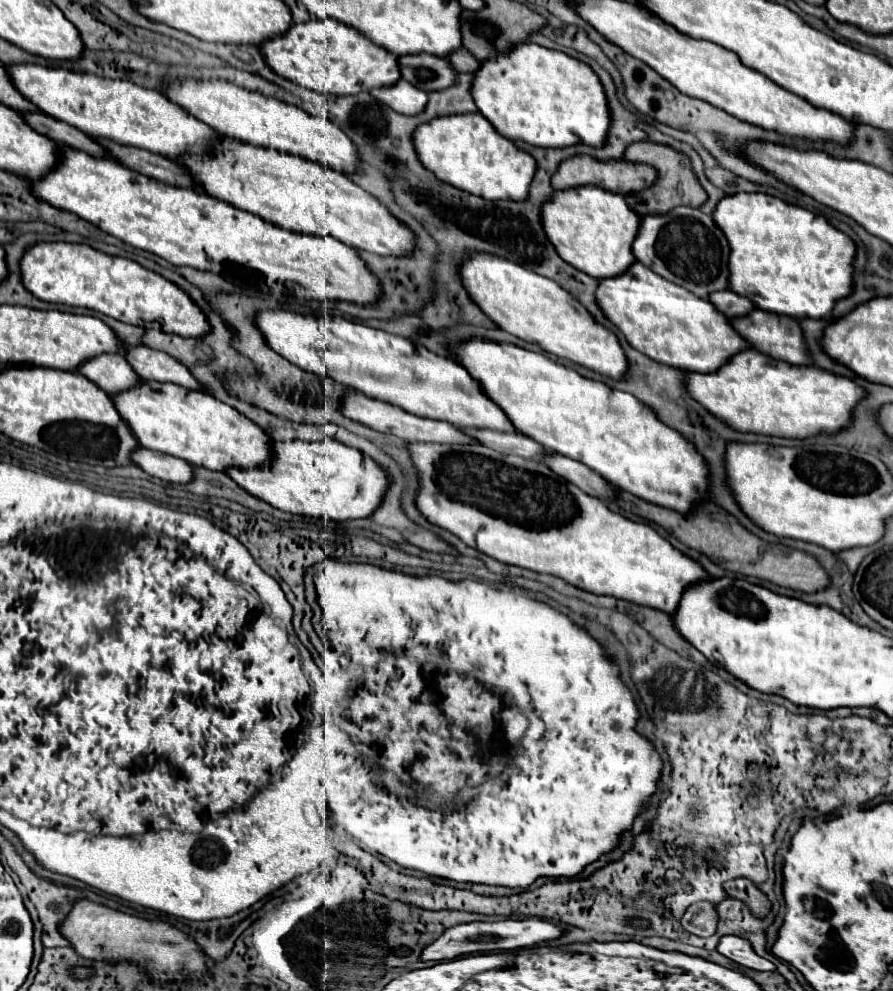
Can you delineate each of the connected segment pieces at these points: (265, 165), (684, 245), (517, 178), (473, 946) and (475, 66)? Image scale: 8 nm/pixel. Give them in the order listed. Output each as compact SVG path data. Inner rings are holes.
M226 139L216 153L208 157L180 157L178 163L196 177L196 183L204 185L208 195L232 201L232 205L284 229L310 235L332 235L350 247L386 257L406 257L416 249L416 235L412 229L396 219L386 205L344 173L304 157Z
M676 207L672 213L660 217L644 217L640 233L634 241L634 255L648 269L666 277L668 281L686 287L698 297L708 297L714 291L728 289L728 257L730 247L724 233L718 229L714 219L694 207ZM658 237L658 257L656 257Z
M480 111L458 113L448 117L436 117L424 123L414 133L414 145L424 167L436 173L438 179L474 193L484 199L512 199L520 201L528 197L528 185L532 183L532 173L536 173L536 161L532 155L508 141Z
M504 919L504 921L494 921L494 923L466 923L466 925L456 925L450 927L442 933L440 939L436 939L434 943L430 943L420 959L422 961L448 961L448 959L456 959L460 955L474 955L474 953L494 953L494 951L512 951L512 949L522 949L522 947L536 947L540 943L552 941L562 937L564 929L560 929L558 925L550 923L550 921L542 921L542 919Z
M458 49L458 51L454 51L450 57L448 57L448 61L452 63L452 65L456 65L456 69L460 71L460 73L476 73L478 69L480 69L480 61L476 61L476 57L472 57L470 53L468 53L468 49Z

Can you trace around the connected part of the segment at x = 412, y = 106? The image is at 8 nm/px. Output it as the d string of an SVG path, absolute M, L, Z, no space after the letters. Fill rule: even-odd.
M400 79L390 87L372 89L370 93L402 115L418 115L424 111L428 103L428 93L424 93L422 89L416 89L414 85L408 85L408 81L404 79Z

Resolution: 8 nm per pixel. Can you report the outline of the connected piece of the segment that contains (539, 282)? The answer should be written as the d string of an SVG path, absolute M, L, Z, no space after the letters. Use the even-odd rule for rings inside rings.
M472 253L472 259L468 259L462 267L462 281L464 281L464 287L468 289L470 297L480 305L480 309L500 329L504 329L504 331L508 331L508 333L512 333L512 335L528 341L528 343L538 345L546 353L570 359L578 365L594 369L596 373L606 375L610 379L618 381L628 373L630 363L628 363L628 357L626 357L618 337L610 329L606 329L604 325L596 323L594 317L588 313L588 309L572 293L568 293L564 287L560 287L556 281L552 281L548 277L542 277L534 271L528 271L522 265L510 263L508 259L488 255L488 253Z

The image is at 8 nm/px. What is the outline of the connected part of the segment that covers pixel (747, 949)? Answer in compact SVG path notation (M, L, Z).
M724 935L720 937L716 951L722 953L724 957L728 957L730 961L748 967L748 969L756 969L756 971L776 971L776 965L768 959L762 959L754 953L754 949L750 947L748 941L736 937L736 935Z

